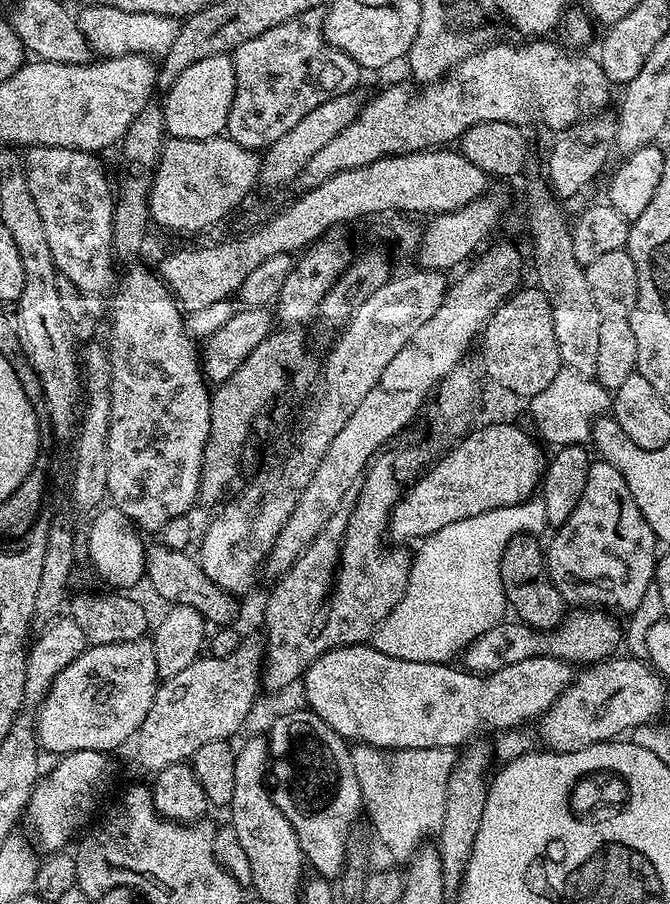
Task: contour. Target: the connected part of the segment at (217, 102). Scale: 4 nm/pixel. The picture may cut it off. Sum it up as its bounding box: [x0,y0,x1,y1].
[162,55,234,140]

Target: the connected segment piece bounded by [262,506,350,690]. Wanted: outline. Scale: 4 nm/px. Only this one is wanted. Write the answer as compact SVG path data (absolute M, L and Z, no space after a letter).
M347 507L340 508L332 518L325 524L325 528L321 531L304 555L297 558L293 566L287 573L280 576L275 581L276 584L272 588L272 593L268 596L268 601L264 604L264 636L262 635L262 643L264 645L264 659L270 665L272 663L273 672L263 677L262 684L265 689L275 690L290 683L299 681L313 662L317 660L321 652L317 648L314 639L314 627L312 623L317 623L318 617L321 615L322 609L325 607L326 601L332 591L334 577L336 575L336 565L340 562L340 547L344 541L348 526L349 509Z

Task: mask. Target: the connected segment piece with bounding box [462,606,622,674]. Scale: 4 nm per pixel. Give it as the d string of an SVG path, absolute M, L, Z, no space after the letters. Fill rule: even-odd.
M584 606L569 611L561 624L551 632L539 632L529 624L501 622L468 644L462 653L462 664L467 671L477 674L497 672L502 670L502 666L514 666L514 662L535 656L553 656L556 660L567 660L576 666L591 666L609 659L617 651L615 648L621 647L622 624L615 618L611 611Z

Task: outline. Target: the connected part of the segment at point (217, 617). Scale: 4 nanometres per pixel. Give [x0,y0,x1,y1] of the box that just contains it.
[144,542,240,627]

